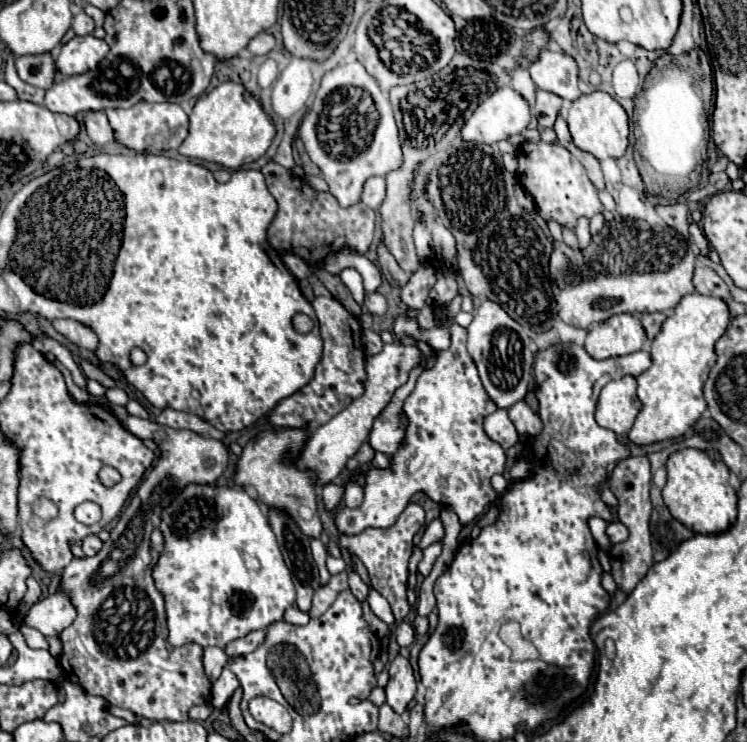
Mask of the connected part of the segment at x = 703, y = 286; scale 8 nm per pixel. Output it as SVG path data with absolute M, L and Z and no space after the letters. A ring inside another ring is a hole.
M707 266L695 268L693 284L695 284L695 290L697 290L699 294L717 296L717 298L723 298L723 300L729 300L729 298L731 298L727 284L715 274L715 270L711 270L711 268L707 268Z

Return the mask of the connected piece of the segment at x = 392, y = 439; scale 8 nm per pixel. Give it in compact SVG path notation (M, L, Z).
M425 360L417 368L413 368L407 384L403 384L401 388L395 390L389 406L385 406L385 410L375 418L373 428L369 432L369 444L375 452L393 454L401 446L401 442L405 438L405 428L407 428L407 418L403 414L403 396L411 394L415 380L423 372L423 368L425 368Z

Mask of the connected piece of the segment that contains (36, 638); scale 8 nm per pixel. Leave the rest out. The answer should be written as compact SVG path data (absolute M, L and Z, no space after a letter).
M21 626L21 632L23 632L29 648L43 648L43 650L49 648L45 636L43 636L39 630L35 630L35 628L31 628L31 626Z

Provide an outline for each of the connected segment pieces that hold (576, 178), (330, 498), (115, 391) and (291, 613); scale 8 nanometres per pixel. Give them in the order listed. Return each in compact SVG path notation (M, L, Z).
M525 142L517 150L517 160L517 178L521 186L533 196L535 210L545 222L555 220L561 228L575 230L579 218L591 218L603 212L603 204L599 202L597 190L589 182L585 168L563 146L547 142Z
M327 484L327 486L321 490L321 494L323 494L323 504L325 504L325 508L327 508L327 510L333 510L333 508L339 504L341 496L343 496L343 488L337 486L337 484Z
M114 387L110 390L107 389L105 393L105 397L108 400L110 400L112 404L120 405L120 406L125 406L129 401L129 397L127 393L119 387Z
M293 606L293 608L289 608L289 610L285 612L283 620L285 620L285 622L289 622L289 624L303 626L303 624L307 624L307 622L309 622L309 614L307 614L307 612L301 612L297 606Z

